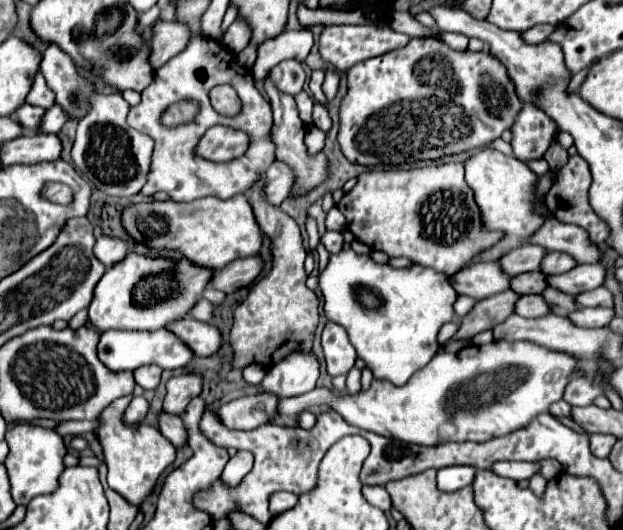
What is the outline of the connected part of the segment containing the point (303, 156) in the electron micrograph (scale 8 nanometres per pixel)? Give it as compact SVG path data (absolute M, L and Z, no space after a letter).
M269 78L265 80L265 90L269 94L271 108L273 108L271 142L275 144L275 160L285 162L295 174L295 184L293 184L293 188L289 192L289 198L301 198L301 196L309 194L311 190L315 190L319 184L323 184L329 178L329 160L327 160L327 156L323 152L317 152L313 156L307 152L307 146L305 146L307 126L299 118L299 110L295 106L295 100L289 94L279 92Z

